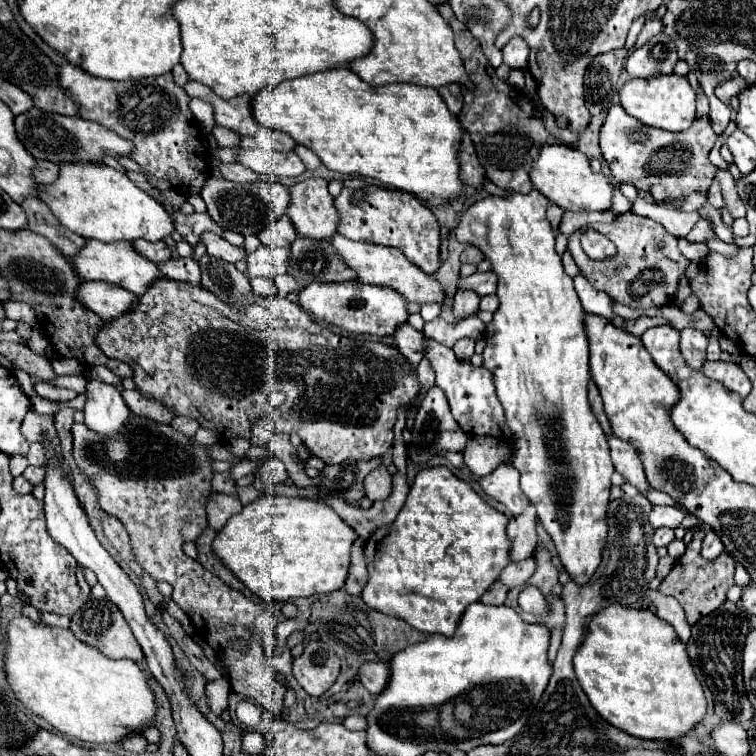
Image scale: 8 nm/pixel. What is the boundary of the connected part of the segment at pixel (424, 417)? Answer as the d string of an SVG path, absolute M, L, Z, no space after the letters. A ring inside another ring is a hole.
M438 387L428 389L426 397L420 403L420 409L418 409L416 421L414 421L414 429L412 429L412 447L408 451L408 457L412 459L412 463L426 465L432 457L436 457L438 451L462 453L464 447L466 447L466 441L468 441L468 435L454 421L452 413L450 413L450 407L446 403L444 391L438 389Z

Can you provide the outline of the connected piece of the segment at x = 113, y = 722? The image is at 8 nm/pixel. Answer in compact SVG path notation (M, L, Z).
M28 617L8 625L6 673L16 697L62 735L86 743L122 743L156 721L156 699L146 673L132 659L110 659L82 643L70 629L34 623Z

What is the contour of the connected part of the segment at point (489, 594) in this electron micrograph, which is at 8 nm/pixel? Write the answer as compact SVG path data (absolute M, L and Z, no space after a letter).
M496 581L496 583L482 595L482 603L488 603L488 605L502 605L504 599L506 599L506 593L508 593L506 585L500 583L500 581Z

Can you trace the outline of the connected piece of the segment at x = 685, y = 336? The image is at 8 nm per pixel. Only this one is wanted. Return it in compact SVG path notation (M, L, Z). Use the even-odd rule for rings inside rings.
M686 327L680 331L680 351L692 369L702 369L706 361L708 337L702 331Z

